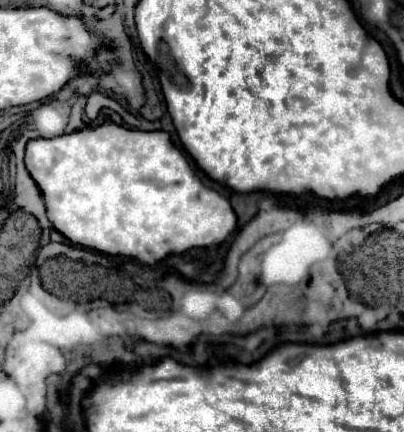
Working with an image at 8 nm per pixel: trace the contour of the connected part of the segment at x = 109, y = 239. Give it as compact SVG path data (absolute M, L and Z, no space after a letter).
M109 116L99 126L87 126L55 138L29 140L25 168L41 190L53 228L69 242L105 254L131 256L143 264L155 264L167 254L179 254L189 248L215 248L237 224L231 204L197 178L185 156L171 144L167 132L131 130L115 124Z

